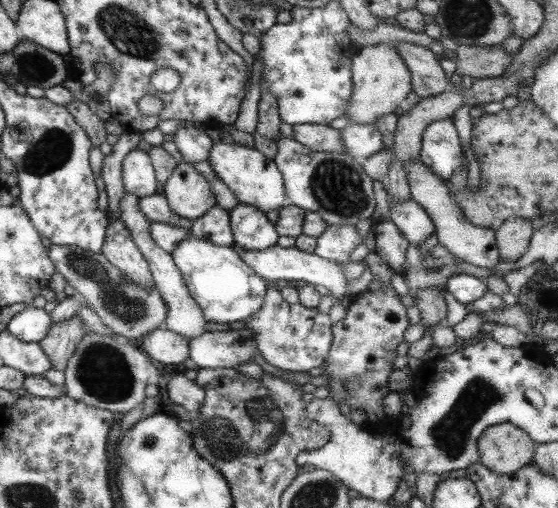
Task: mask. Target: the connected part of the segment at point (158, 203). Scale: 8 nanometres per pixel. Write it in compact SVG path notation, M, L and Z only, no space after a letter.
M159 191L151 196L137 197L137 207L148 221L166 223L168 226L190 231L192 221L174 214L169 209L166 198Z

